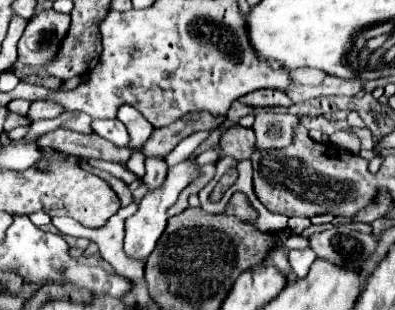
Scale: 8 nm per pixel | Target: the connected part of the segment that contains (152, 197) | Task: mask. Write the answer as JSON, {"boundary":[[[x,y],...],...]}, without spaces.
{"boundary":[[[184,160],[184,162],[180,162],[178,166],[174,166],[174,168],[168,170],[168,176],[166,176],[166,182],[162,184],[162,188],[152,190],[152,192],[148,192],[148,194],[142,198],[138,212],[126,220],[124,252],[126,252],[130,258],[146,260],[146,258],[152,254],[152,250],[154,250],[154,246],[156,246],[156,242],[158,242],[158,236],[160,236],[160,234],[164,232],[164,228],[166,228],[168,208],[176,202],[176,198],[178,198],[178,194],[182,192],[182,188],[184,188],[186,184],[190,184],[196,176],[198,176],[198,166],[194,164],[194,160]]]}

